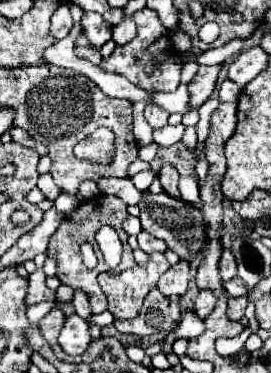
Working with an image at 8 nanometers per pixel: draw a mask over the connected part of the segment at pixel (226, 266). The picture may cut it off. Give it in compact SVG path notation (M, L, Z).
M224 249L224 251L222 251L222 257L220 257L220 277L222 277L224 281L230 281L232 277L236 277L236 271L238 271L238 267L236 267L236 263L234 263L232 251L230 251L230 249Z

